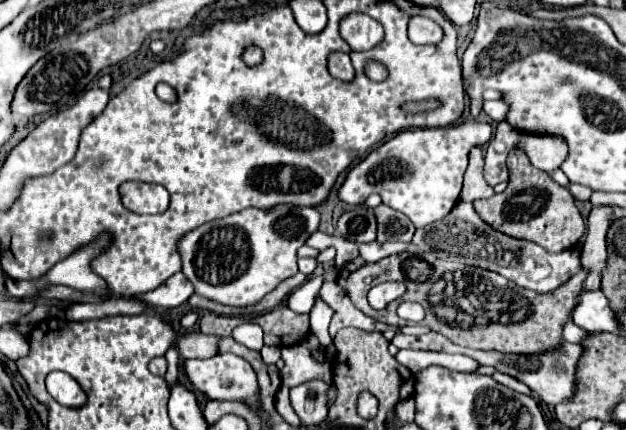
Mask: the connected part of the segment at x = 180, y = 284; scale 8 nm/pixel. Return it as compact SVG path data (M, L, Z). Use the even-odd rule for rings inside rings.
M179 271L173 277L169 277L161 287L157 287L151 293L138 295L133 298L143 299L149 307L179 307L193 295L191 281Z

